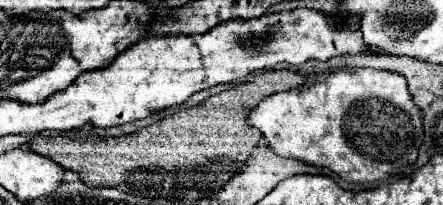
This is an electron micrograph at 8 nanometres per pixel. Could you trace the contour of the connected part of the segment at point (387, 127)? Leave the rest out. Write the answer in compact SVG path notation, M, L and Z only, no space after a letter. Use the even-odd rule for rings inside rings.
M336 69L326 79L292 91L282 91L260 101L248 115L248 123L256 127L268 145L280 157L300 159L316 167L328 167L348 183L376 183L392 175L394 167L412 165L422 143L422 113L416 107L408 85L400 73L376 69Z

